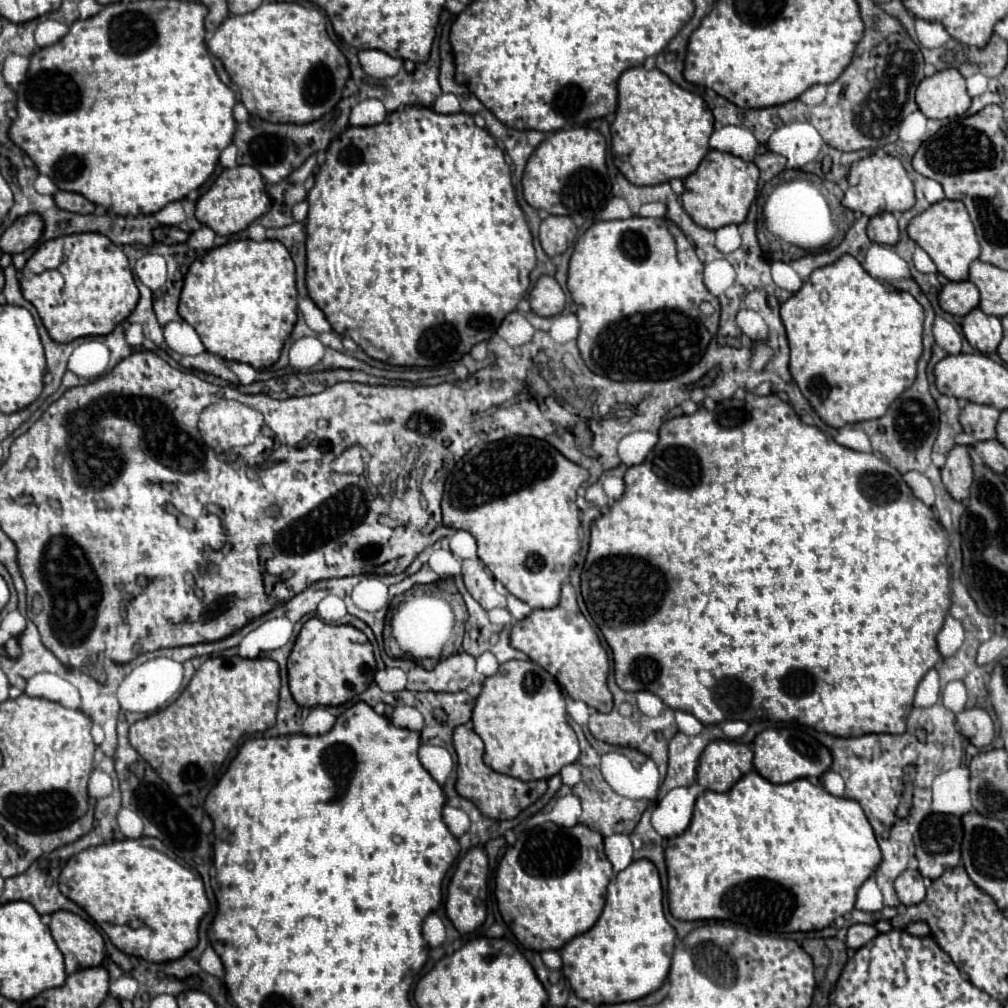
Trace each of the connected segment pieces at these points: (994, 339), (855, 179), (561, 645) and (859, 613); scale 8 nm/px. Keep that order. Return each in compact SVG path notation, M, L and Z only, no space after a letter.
M974 308L962 320L962 332L974 350L982 354L990 354L998 348L1002 340L1002 324L1000 318L984 314L980 308Z
M866 156L852 164L848 172L848 184L850 188L844 194L842 204L850 210L858 210L866 216L876 216L882 212L894 212L900 214L914 206L914 186L908 178L908 172L904 170L902 162L894 156Z
M570 582L562 584L562 598L556 608L532 610L530 616L514 624L510 632L510 646L548 670L572 700L582 700L598 712L612 710L612 694L606 686L608 654L600 646L600 640L588 620L578 610L574 586Z
M748 392L744 400L738 398L730 398L726 402L720 402L714 410L706 410L700 408L698 412L694 412L692 416L676 416L672 420L666 420L660 426L658 432L658 444L654 446L654 450L646 456L646 460L638 466L630 466L624 474L624 482L626 482L626 492L622 494L622 498L618 498L610 510L606 510L600 518L596 518L590 526L592 534L590 534L590 548L588 548L588 556L586 556L586 564L582 570L582 598L586 602L586 608L592 616L592 620L598 624L598 628L602 630L608 646L612 648L614 654L614 678L616 684L622 690L628 692L638 692L638 690L648 690L652 694L656 694L658 698L662 698L662 702L666 706L670 706L672 710L684 710L690 712L692 716L696 716L704 726L708 724L720 724L724 720L744 720L744 722L752 722L756 718L770 718L770 720L782 720L782 722L790 722L796 720L804 726L816 728L820 732L832 734L832 736L842 736L842 738L854 738L854 736L864 736L864 734L902 734L906 730L906 718L912 710L912 700L914 700L914 690L918 686L918 682L922 680L922 676L936 666L936 662L940 660L940 654L936 650L936 634L940 632L944 618L948 614L950 608L950 588L948 588L948 568L946 568L946 550L948 550L948 540L944 536L942 526L930 518L930 510L922 500L918 500L912 490L908 488L908 484L904 482L904 478L900 478L900 472L896 468L892 468L884 458L878 458L876 454L864 454L864 452L854 452L848 450L844 446L840 446L836 440L828 438L824 432L820 432L814 426L808 426L802 422L802 418L796 414L796 410L788 404L782 402L776 394L770 396L758 396L754 392Z

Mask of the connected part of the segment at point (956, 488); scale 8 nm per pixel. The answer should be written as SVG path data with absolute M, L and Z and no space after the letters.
M954 446L950 450L948 462L942 466L942 482L954 500L964 502L970 496L972 460L966 446Z

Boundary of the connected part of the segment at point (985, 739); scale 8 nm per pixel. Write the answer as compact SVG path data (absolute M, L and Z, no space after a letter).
M968 708L956 714L956 724L960 732L978 748L988 746L994 738L994 724L986 710L982 708Z

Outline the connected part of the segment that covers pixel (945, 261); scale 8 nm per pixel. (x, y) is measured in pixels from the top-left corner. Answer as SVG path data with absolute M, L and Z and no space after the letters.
M940 200L936 204L932 204L928 210L924 210L922 214L914 216L908 224L908 236L928 252L928 256L932 258L932 262L938 268L938 274L942 274L944 278L952 280L952 282L960 282L968 278L968 266L972 260L978 258L980 254L980 246L978 246L978 238L972 226L972 220L964 208L962 202L958 200Z

